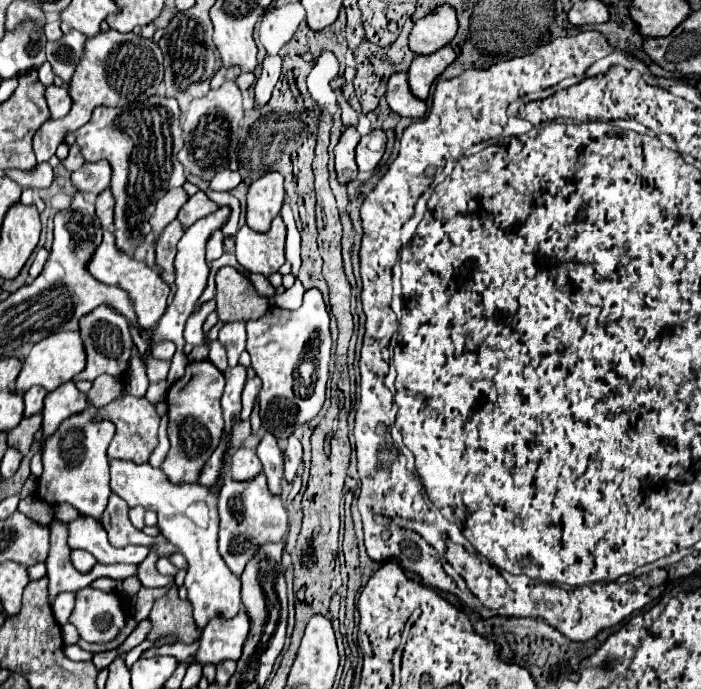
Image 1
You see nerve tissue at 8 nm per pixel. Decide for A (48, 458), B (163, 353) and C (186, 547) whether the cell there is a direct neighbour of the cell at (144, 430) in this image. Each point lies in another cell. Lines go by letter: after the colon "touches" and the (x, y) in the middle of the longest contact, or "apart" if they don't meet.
A: touches (114, 430)
B: apart
C: touches (128, 459)

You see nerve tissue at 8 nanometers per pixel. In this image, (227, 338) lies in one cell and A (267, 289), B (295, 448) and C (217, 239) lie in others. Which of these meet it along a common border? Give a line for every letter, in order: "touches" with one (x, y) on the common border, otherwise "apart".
A: apart
B: apart
C: apart

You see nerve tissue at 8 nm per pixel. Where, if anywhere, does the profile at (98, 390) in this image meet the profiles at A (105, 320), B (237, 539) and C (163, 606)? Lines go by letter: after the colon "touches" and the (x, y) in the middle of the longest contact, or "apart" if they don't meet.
A: touches (108, 374)
B: apart
C: apart

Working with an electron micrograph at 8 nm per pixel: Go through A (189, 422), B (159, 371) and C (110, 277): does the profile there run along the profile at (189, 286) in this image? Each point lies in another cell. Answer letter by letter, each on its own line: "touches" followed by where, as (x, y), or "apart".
A: touches (183, 374)
B: touches (168, 369)
C: touches (159, 320)

